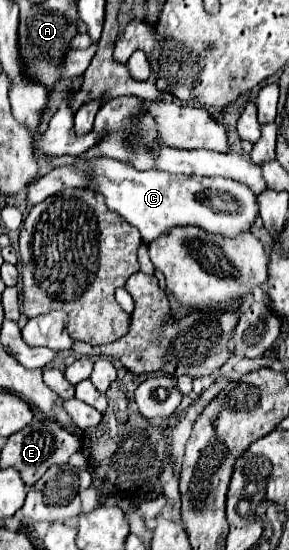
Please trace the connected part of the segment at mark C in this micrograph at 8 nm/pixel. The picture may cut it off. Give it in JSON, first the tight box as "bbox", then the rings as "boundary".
{"bbox":[79,157,259,243],"boundary":[[[107,157],[79,163],[79,169],[83,169],[83,171],[91,177],[91,183],[97,187],[97,193],[101,193],[101,195],[105,197],[107,207],[109,207],[109,209],[115,209],[121,217],[125,217],[125,221],[129,221],[131,225],[135,225],[135,227],[139,229],[139,233],[141,233],[141,237],[143,237],[143,243],[155,241],[155,237],[161,237],[163,233],[169,233],[173,227],[199,227],[199,229],[203,229],[205,233],[219,233],[219,235],[223,235],[223,237],[237,237],[237,235],[243,233],[243,231],[251,231],[251,227],[253,227],[253,223],[255,223],[255,219],[257,219],[259,207],[257,207],[257,197],[255,197],[255,193],[253,193],[247,185],[243,185],[243,183],[239,183],[239,181],[233,181],[233,179],[223,179],[223,177],[197,177],[197,175],[175,175],[175,173],[163,173],[163,171],[157,171],[157,169],[151,169],[151,171],[137,171],[137,169],[133,169],[133,165],[129,165],[129,163],[121,163],[121,161],[107,159]]]}

